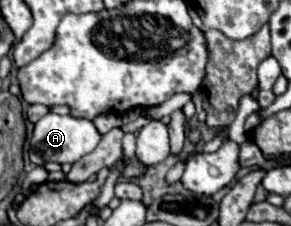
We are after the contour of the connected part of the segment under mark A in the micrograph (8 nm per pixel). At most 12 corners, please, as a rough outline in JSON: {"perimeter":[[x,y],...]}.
{"perimeter":[[49,113],[35,123],[35,165],[75,163],[101,135],[93,121]]}

